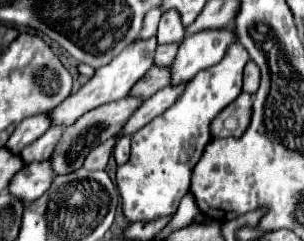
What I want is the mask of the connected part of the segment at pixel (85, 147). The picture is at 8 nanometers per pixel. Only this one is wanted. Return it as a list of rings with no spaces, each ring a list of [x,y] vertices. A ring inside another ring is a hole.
[[[127,95],[119,101],[111,101],[107,105],[99,105],[99,109],[91,109],[87,111],[83,117],[79,117],[79,121],[75,121],[75,125],[69,125],[53,153],[53,171],[55,175],[61,175],[61,173],[71,173],[75,169],[79,169],[83,165],[83,159],[87,157],[87,153],[101,145],[103,141],[111,139],[111,137],[117,137],[123,129],[123,123],[129,121],[131,113],[135,113],[135,109],[139,109],[143,101],[139,97],[133,97],[133,95]]]

